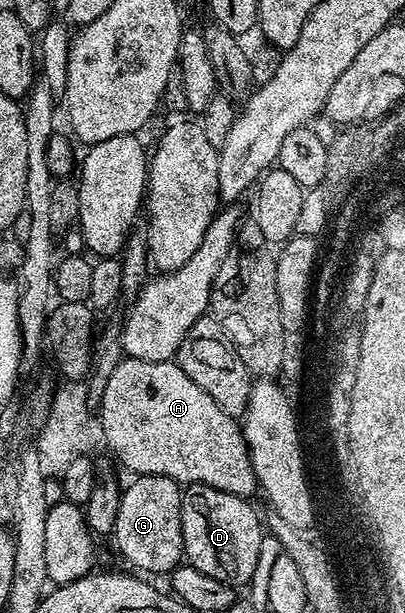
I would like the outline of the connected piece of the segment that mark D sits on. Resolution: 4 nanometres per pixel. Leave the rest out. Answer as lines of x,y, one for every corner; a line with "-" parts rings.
198,482
186,485
181,492
184,561
234,588
252,583
263,537
263,518
253,511
253,504
248,498

